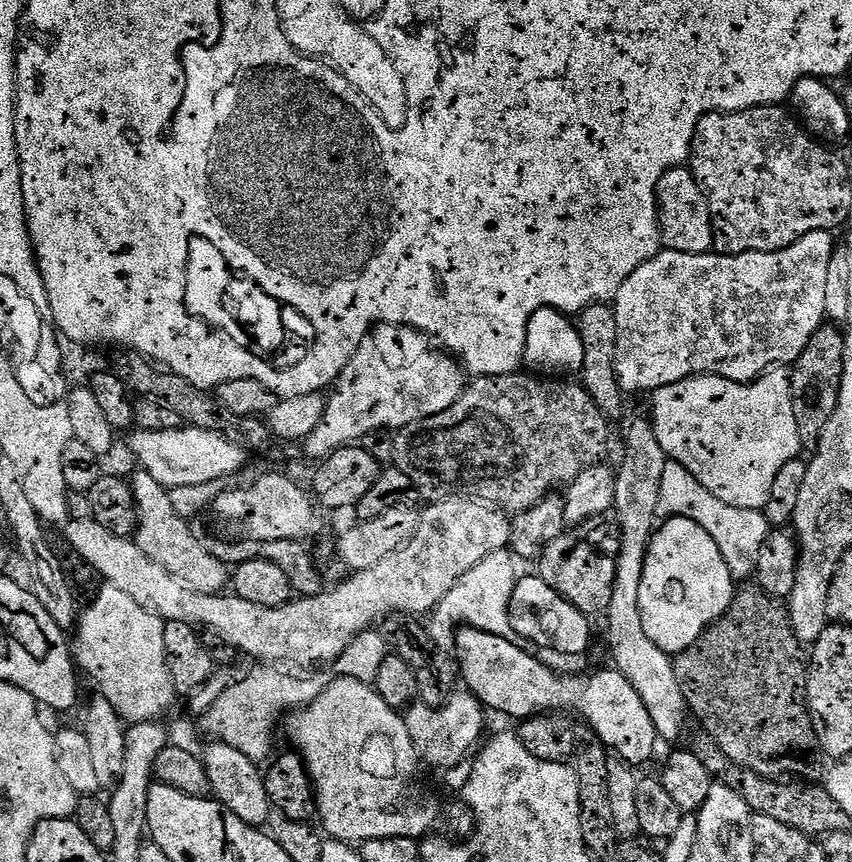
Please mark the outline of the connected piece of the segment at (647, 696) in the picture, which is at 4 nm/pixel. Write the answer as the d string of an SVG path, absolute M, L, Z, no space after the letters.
M640 424L630 432L632 460L630 470L621 472L616 480L614 510L620 527L620 552L616 556L615 584L613 585L612 602L606 613L610 648L616 662L617 671L621 672L639 697L642 698L647 712L654 722L657 735L664 741L678 739L688 719L687 700L681 683L678 682L675 663L671 655L656 645L648 631L647 621L643 614L643 582L644 570L648 564L648 546L652 540L658 520L659 490L661 480L652 478L648 470L656 474L664 471L667 461L663 449L656 441L656 433L651 428Z

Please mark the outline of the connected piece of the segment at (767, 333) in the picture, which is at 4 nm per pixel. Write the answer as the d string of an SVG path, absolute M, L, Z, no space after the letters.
M812 231L782 251L774 252L740 252L723 254L724 256L718 256L716 252L694 254L669 248L657 252L652 259L638 266L638 270L634 270L634 274L630 274L626 282L622 282L614 298L614 309L618 322L616 378L620 383L621 391L624 394L630 394L630 392L651 394L657 392L659 388L665 388L683 380L691 380L693 376L721 376L739 384L751 384L752 381L759 380L761 376L777 366L794 365L806 350L812 336L819 331L826 320L828 271L832 264L832 257L836 254L834 237L832 232Z

